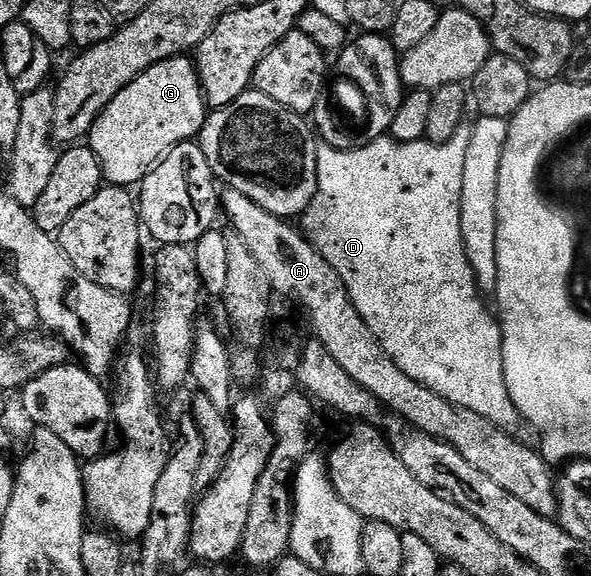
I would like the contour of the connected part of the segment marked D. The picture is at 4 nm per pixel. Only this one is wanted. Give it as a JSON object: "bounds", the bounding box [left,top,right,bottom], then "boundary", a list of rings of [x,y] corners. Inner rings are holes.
{"bounds":[300,122,519,425],"boundary":[[[463,122],[452,138],[443,144],[431,144],[423,138],[416,142],[400,142],[393,138],[373,140],[362,148],[340,150],[325,142],[318,145],[318,189],[308,206],[308,210],[300,217],[300,228],[307,240],[314,245],[327,262],[340,274],[360,318],[364,318],[366,325],[372,330],[377,340],[382,341],[382,349],[391,356],[416,382],[428,386],[440,398],[452,402],[461,408],[472,410],[484,418],[495,422],[505,422],[507,425],[519,423],[518,407],[512,402],[508,394],[508,386],[504,378],[504,362],[502,361],[502,325],[496,319],[495,313],[486,309],[483,293],[474,278],[474,271],[468,262],[468,254],[464,250],[464,238],[460,230],[460,190],[464,182],[464,158],[468,158],[468,146],[472,142],[473,123]]]}

